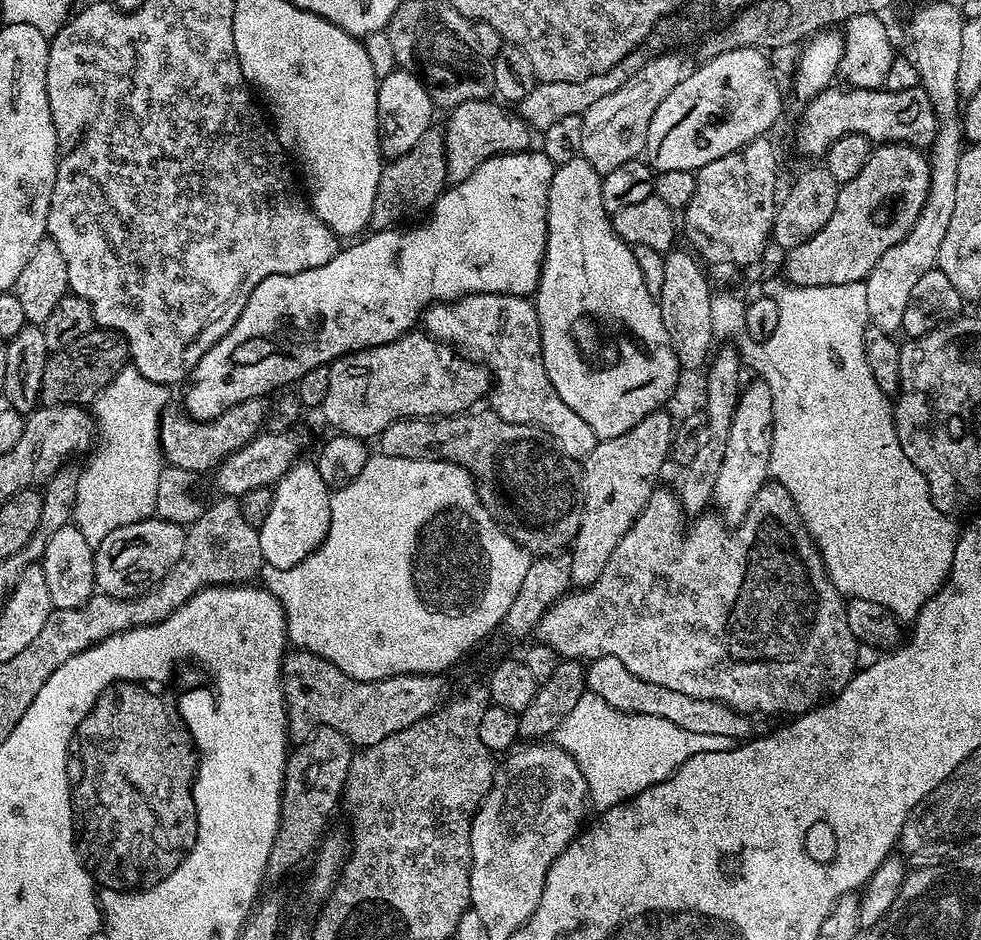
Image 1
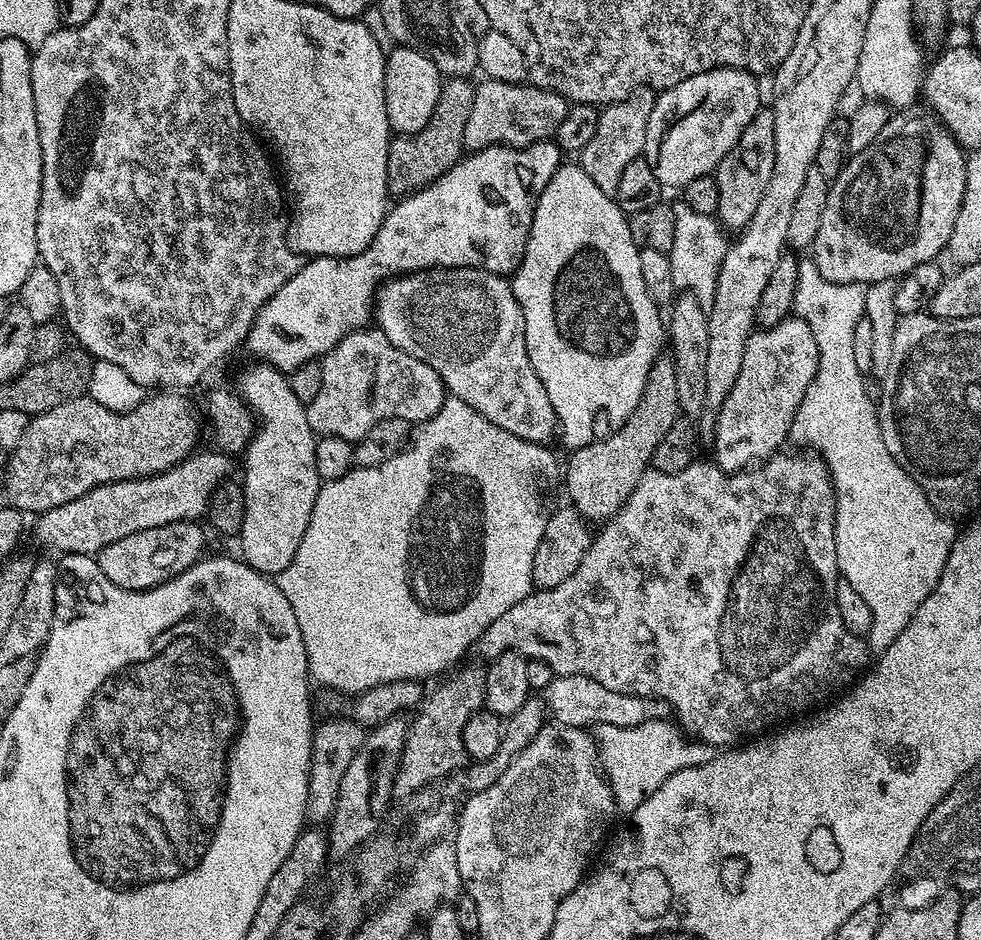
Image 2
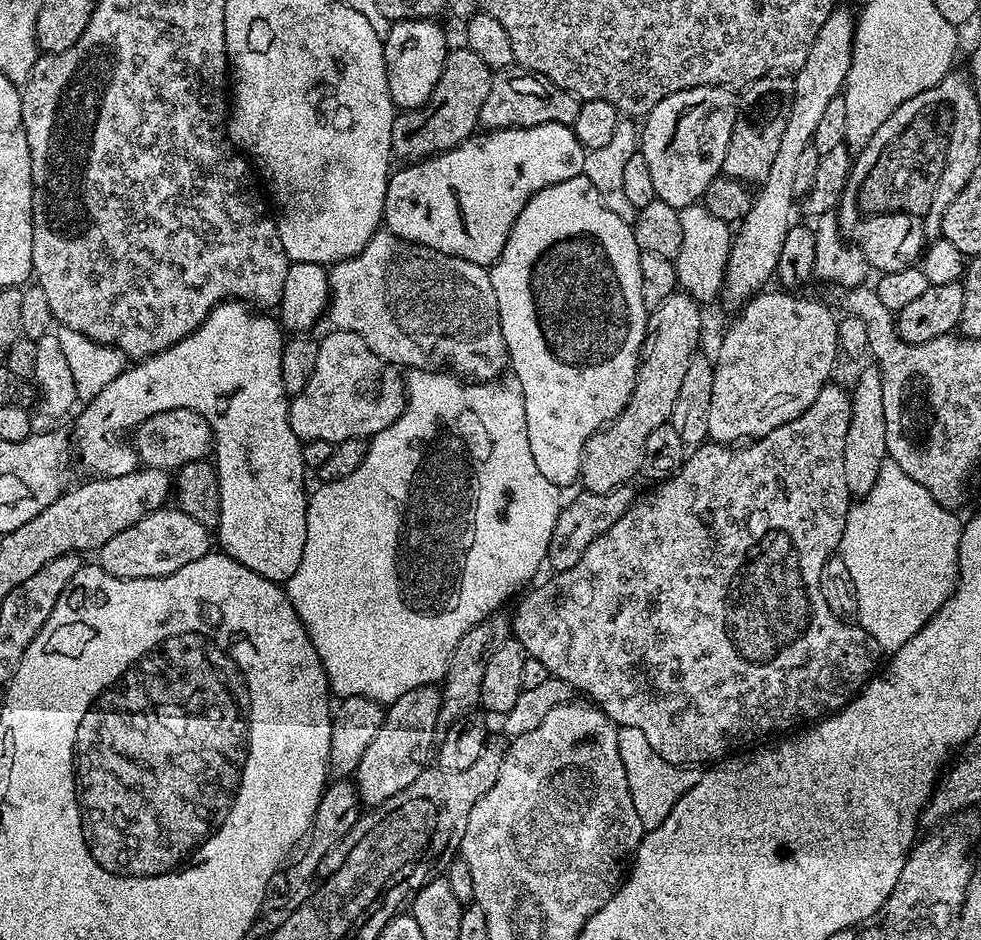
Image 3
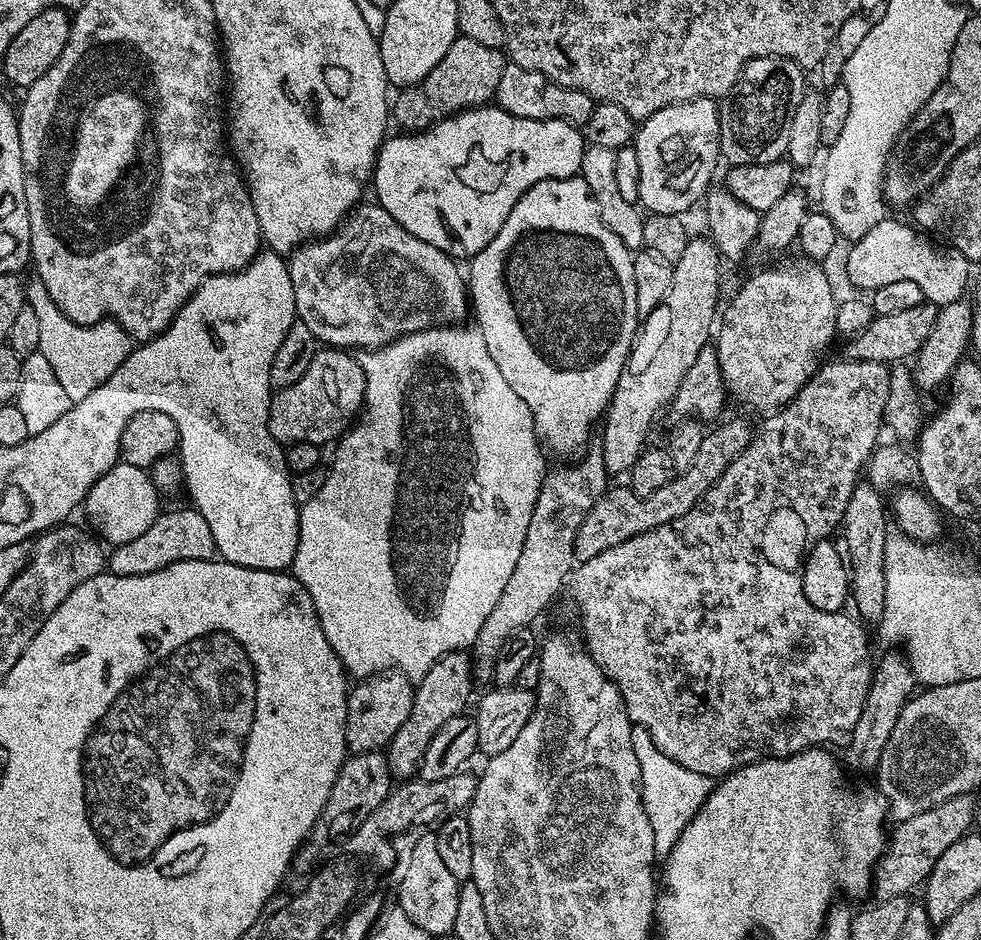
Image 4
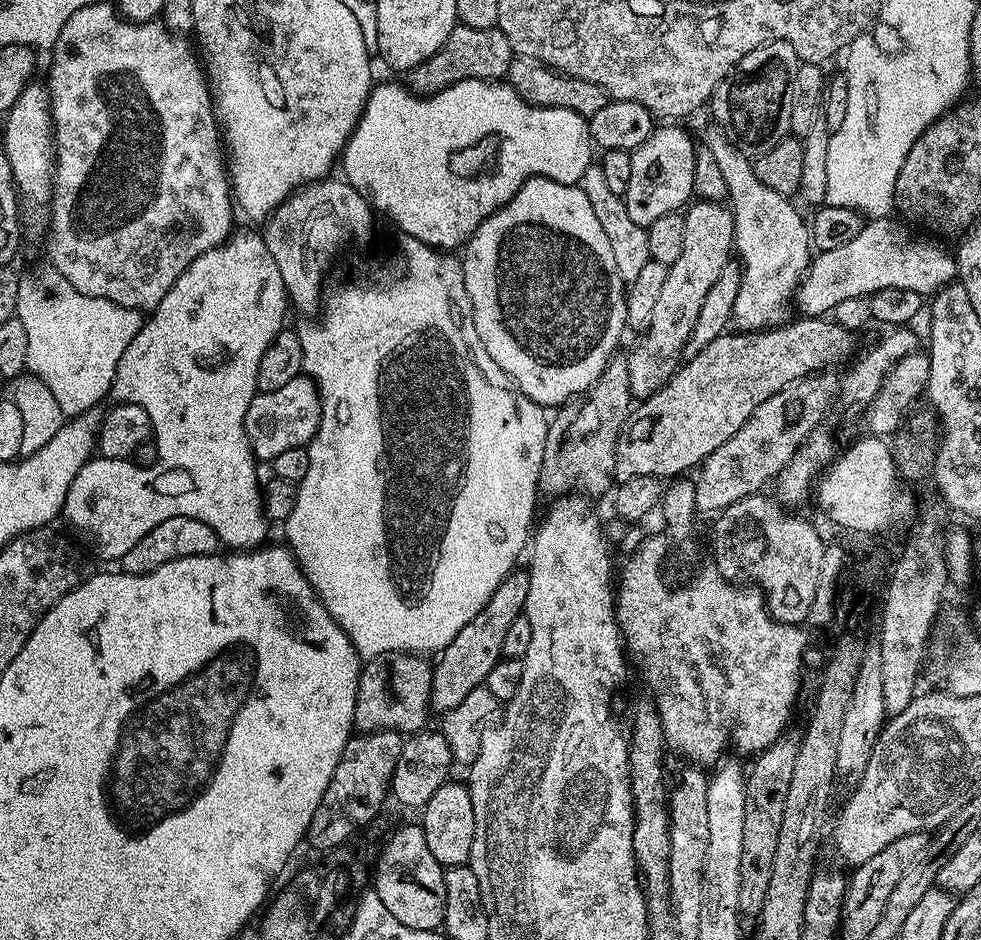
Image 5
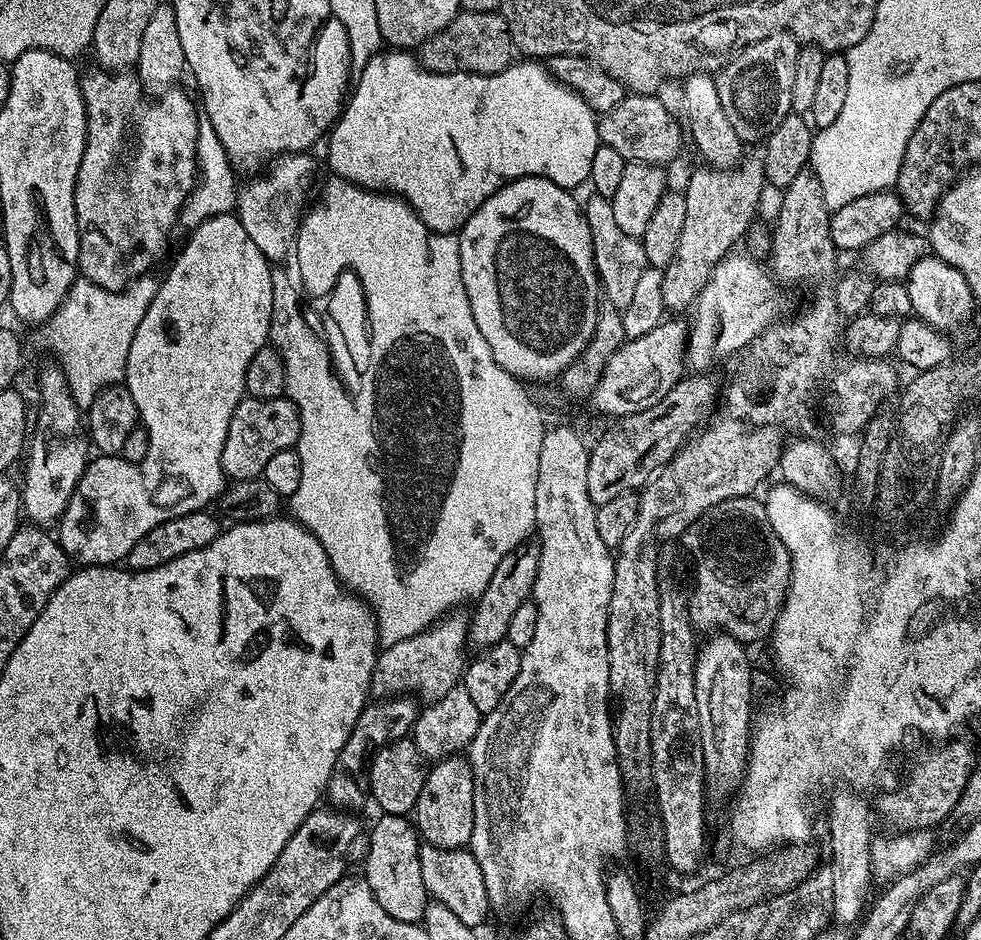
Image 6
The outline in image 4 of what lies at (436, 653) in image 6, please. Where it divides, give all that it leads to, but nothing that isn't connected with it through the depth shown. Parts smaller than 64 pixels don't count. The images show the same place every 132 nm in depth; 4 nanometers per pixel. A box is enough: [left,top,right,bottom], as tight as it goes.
[344,670,413,753]

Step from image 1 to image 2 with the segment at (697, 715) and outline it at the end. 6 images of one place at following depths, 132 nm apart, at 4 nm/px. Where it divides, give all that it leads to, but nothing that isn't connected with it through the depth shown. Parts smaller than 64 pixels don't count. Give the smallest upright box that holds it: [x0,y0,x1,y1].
[542,674,670,729]

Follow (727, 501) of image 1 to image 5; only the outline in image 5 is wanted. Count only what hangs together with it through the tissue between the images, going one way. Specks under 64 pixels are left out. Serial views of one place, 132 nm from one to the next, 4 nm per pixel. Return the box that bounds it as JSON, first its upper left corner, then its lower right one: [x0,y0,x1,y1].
[703,128,813,332]

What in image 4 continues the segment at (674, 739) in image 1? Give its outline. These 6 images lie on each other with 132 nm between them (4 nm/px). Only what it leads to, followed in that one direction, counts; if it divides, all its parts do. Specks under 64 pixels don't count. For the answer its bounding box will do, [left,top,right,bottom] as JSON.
[632,727,714,857]

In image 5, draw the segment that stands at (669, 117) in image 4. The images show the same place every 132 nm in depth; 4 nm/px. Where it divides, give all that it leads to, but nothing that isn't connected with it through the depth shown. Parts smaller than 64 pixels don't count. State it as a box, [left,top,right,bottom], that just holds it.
[624,126,697,224]

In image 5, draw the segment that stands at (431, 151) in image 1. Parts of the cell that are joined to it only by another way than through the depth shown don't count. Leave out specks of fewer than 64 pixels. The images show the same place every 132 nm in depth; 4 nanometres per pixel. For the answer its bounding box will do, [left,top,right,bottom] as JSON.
[406,23,513,96]

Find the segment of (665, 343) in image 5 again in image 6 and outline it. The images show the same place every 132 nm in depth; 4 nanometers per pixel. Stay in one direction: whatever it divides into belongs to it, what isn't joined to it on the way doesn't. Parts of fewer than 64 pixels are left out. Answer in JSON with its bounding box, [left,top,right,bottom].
[662,155,764,314]

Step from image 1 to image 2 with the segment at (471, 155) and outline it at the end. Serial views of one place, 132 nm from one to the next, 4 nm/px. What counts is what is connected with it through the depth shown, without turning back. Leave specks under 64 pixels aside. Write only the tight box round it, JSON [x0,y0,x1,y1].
[464,78,569,153]

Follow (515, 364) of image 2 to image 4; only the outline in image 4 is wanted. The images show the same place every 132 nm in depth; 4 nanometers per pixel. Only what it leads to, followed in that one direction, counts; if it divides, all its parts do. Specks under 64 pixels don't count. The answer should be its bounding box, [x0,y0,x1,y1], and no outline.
[287,202,470,350]

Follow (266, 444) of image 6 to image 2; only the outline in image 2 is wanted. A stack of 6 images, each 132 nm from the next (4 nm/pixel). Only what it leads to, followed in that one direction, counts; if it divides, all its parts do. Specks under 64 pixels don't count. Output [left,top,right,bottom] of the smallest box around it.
[306,326,446,442]

